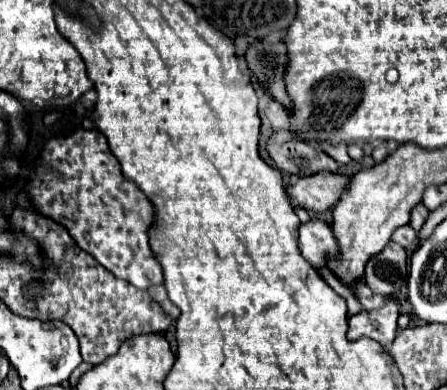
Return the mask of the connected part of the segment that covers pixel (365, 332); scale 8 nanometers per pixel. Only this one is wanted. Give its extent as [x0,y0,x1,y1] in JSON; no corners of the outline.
[348,301,398,347]

